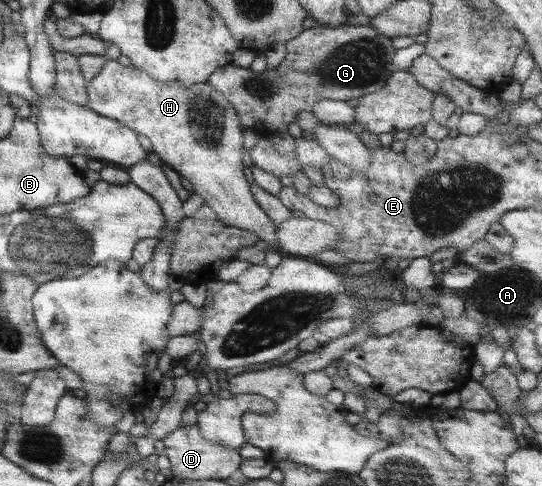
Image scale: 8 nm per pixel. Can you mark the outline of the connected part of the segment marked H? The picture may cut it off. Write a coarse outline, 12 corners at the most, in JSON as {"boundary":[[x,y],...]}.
{"boundary":[[105,60],[88,109],[146,136],[224,224],[283,254],[208,82]]}

